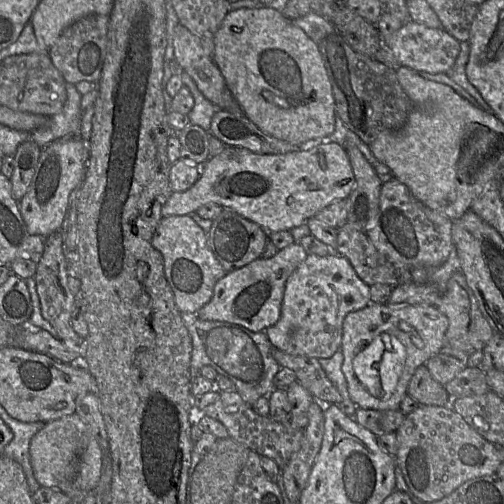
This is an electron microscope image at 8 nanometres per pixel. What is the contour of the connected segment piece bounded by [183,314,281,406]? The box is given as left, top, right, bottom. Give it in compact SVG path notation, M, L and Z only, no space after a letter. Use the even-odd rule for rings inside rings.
M183 314L192 339L191 372L199 374L203 366L212 367L229 379L241 398L252 405L275 388L274 377L281 366L272 355L273 346L265 332L254 332L241 325L217 320L202 320L195 314Z

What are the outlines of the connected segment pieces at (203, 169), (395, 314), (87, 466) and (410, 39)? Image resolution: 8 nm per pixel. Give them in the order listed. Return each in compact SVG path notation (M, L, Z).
M333 141L306 144L299 150L283 154L258 154L246 148L226 146L218 155L210 157L200 166L200 175L192 187L182 192L172 192L162 207L163 216L191 215L208 203L232 209L241 216L256 222L266 232L289 231L334 200L348 198L355 184L354 173L347 150Z
M370 302L365 308L350 312L343 322L343 336L340 350L343 354L342 372L347 381L348 392L351 400L358 408L374 409L374 410L399 410L400 403L404 396L407 395L407 388L410 378L414 371L421 365L425 365L427 360L436 355L445 346L445 334L448 329L449 320L440 312L440 310L432 305L389 305Z
M77 413L49 421L30 441L31 465L41 486L59 488L69 495L72 490L93 492L102 474L102 450L93 432Z
M413 20L404 23L390 37L383 38L383 46L391 52L397 64L431 74L446 74L454 66L461 48L460 41L444 29L429 28Z

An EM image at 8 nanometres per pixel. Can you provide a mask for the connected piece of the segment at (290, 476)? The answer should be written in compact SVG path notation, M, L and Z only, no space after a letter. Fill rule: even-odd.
M314 400L307 410L308 424L303 429L301 448L281 470L284 492L289 501L298 503L309 474L321 449L324 435L323 405Z

